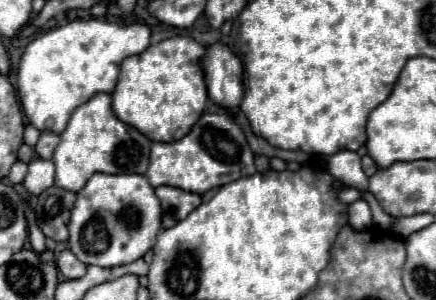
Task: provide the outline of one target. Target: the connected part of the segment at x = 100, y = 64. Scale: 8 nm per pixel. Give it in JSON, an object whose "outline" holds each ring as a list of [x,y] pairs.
{"outline":[[[75,18],[59,28],[41,32],[27,44],[17,70],[17,92],[27,120],[39,130],[61,134],[77,106],[95,94],[113,92],[121,62],[127,56],[141,54],[149,46],[149,38],[151,28],[143,22],[117,24],[97,18]]]}

